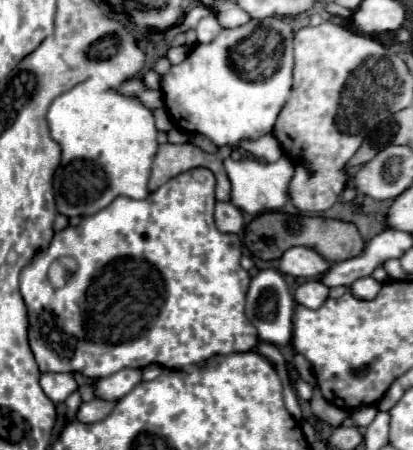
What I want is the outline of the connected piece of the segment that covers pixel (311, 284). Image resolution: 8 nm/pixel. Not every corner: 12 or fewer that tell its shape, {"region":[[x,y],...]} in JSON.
{"region":[[320,281],[302,283],[294,299],[318,309],[328,299],[328,287]]}

